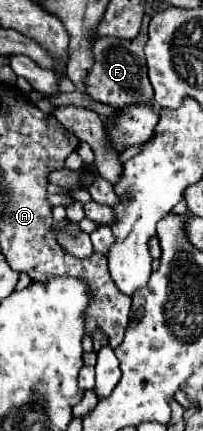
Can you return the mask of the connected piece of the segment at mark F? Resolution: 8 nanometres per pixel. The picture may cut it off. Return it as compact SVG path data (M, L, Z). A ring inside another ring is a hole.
M149 16L143 18L141 32L133 40L121 40L121 38L97 38L95 40L93 44L95 64L85 78L85 90L93 100L109 104L113 108L153 102L153 88L147 78L145 54L143 54L145 40L147 40L147 26L149 26Z

